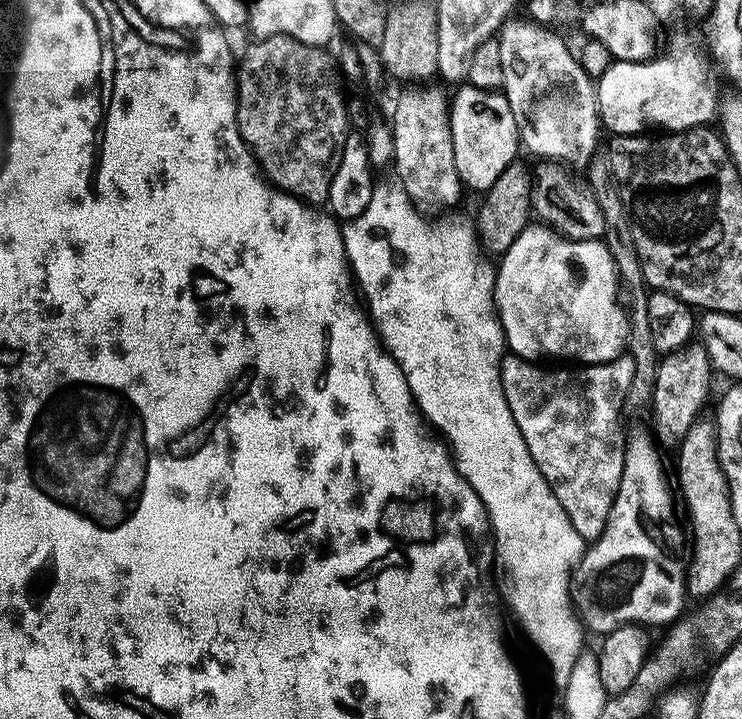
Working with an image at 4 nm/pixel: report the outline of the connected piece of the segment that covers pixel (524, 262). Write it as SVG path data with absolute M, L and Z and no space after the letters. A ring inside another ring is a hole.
M532 222L527 228L514 238L514 242L499 257L496 269L496 315L500 317L500 325L504 331L504 342L507 351L514 356L520 356L523 360L533 362L543 361L543 356L557 356L560 362L575 362L577 365L601 364L618 358L624 351L628 342L630 331L630 316L622 305L616 301L616 288L618 289L618 277L616 263L610 258L610 250L604 245L603 239L599 240L572 240L568 236L562 236L555 228L543 223Z

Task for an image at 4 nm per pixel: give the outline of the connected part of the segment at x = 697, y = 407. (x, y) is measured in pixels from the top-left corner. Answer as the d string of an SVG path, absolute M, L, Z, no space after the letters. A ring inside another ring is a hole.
M689 342L669 352L656 365L656 381L652 391L650 409L656 419L655 435L661 441L678 442L690 430L690 426L698 419L699 412L708 398L708 387L712 384L714 369L700 342Z

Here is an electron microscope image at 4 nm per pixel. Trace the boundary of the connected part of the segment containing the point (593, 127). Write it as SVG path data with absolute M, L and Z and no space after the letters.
M518 17L505 20L496 39L502 60L502 93L514 114L521 145L538 158L553 159L572 168L587 167L597 151L596 140L602 130L595 81L551 27Z

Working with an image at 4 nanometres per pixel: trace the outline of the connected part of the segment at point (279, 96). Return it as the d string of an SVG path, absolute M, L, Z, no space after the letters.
M266 36L257 39L256 44L252 44L244 52L244 57L239 57L238 71L236 74L236 121L238 130L242 138L256 154L256 161L260 164L260 171L268 178L268 183L279 188L282 192L288 192L291 196L297 196L305 204L320 206L327 201L328 191L330 190L331 180L334 178L335 171L338 170L339 162L342 161L343 146L349 133L350 125L348 121L346 96L340 93L342 76L338 71L337 61L333 53L315 44L303 44L298 42L298 38L289 36Z

